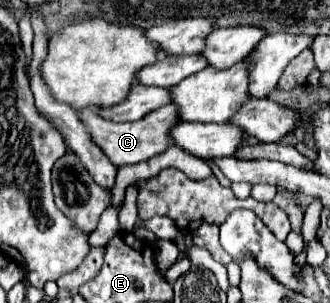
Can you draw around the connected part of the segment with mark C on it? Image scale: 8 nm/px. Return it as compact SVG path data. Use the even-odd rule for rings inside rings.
M166 104L150 114L146 114L142 120L136 122L110 122L98 116L94 108L84 108L80 114L80 120L86 124L92 140L106 152L112 164L124 166L124 164L138 164L142 160L150 160L158 154L162 154L166 148L174 144L172 140L172 128L180 122L178 120L178 106Z

